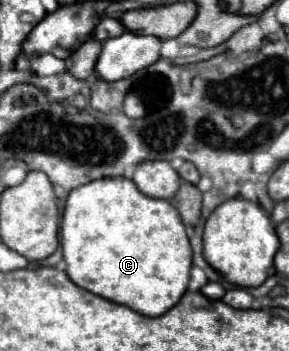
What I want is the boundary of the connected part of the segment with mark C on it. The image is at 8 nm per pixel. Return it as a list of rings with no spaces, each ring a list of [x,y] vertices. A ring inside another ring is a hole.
[[[101,178],[75,188],[65,202],[61,215],[60,246],[67,264],[67,276],[83,290],[105,300],[125,304],[145,316],[161,316],[173,308],[187,292],[191,272],[191,246],[187,226],[181,222],[175,206],[141,194],[127,178]]]

